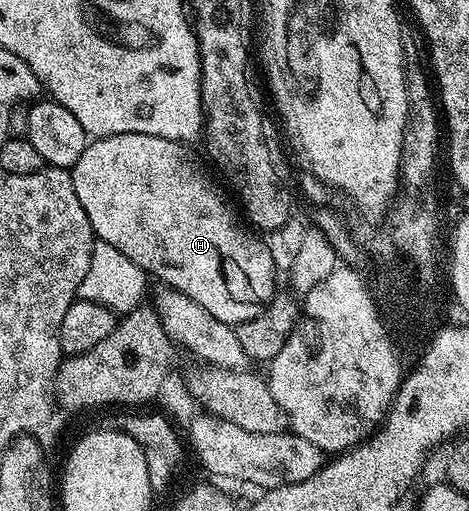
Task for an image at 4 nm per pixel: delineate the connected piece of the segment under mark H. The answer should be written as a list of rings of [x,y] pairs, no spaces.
[[[151,134],[94,139],[86,143],[79,162],[71,169],[75,194],[79,194],[79,202],[87,210],[94,237],[100,243],[115,246],[150,277],[158,276],[162,285],[178,288],[187,298],[199,302],[207,314],[215,314],[219,322],[236,326],[254,320],[278,291],[279,269],[273,265],[268,243],[242,223],[235,208],[233,213],[216,182],[185,148],[188,147],[182,141]]]

